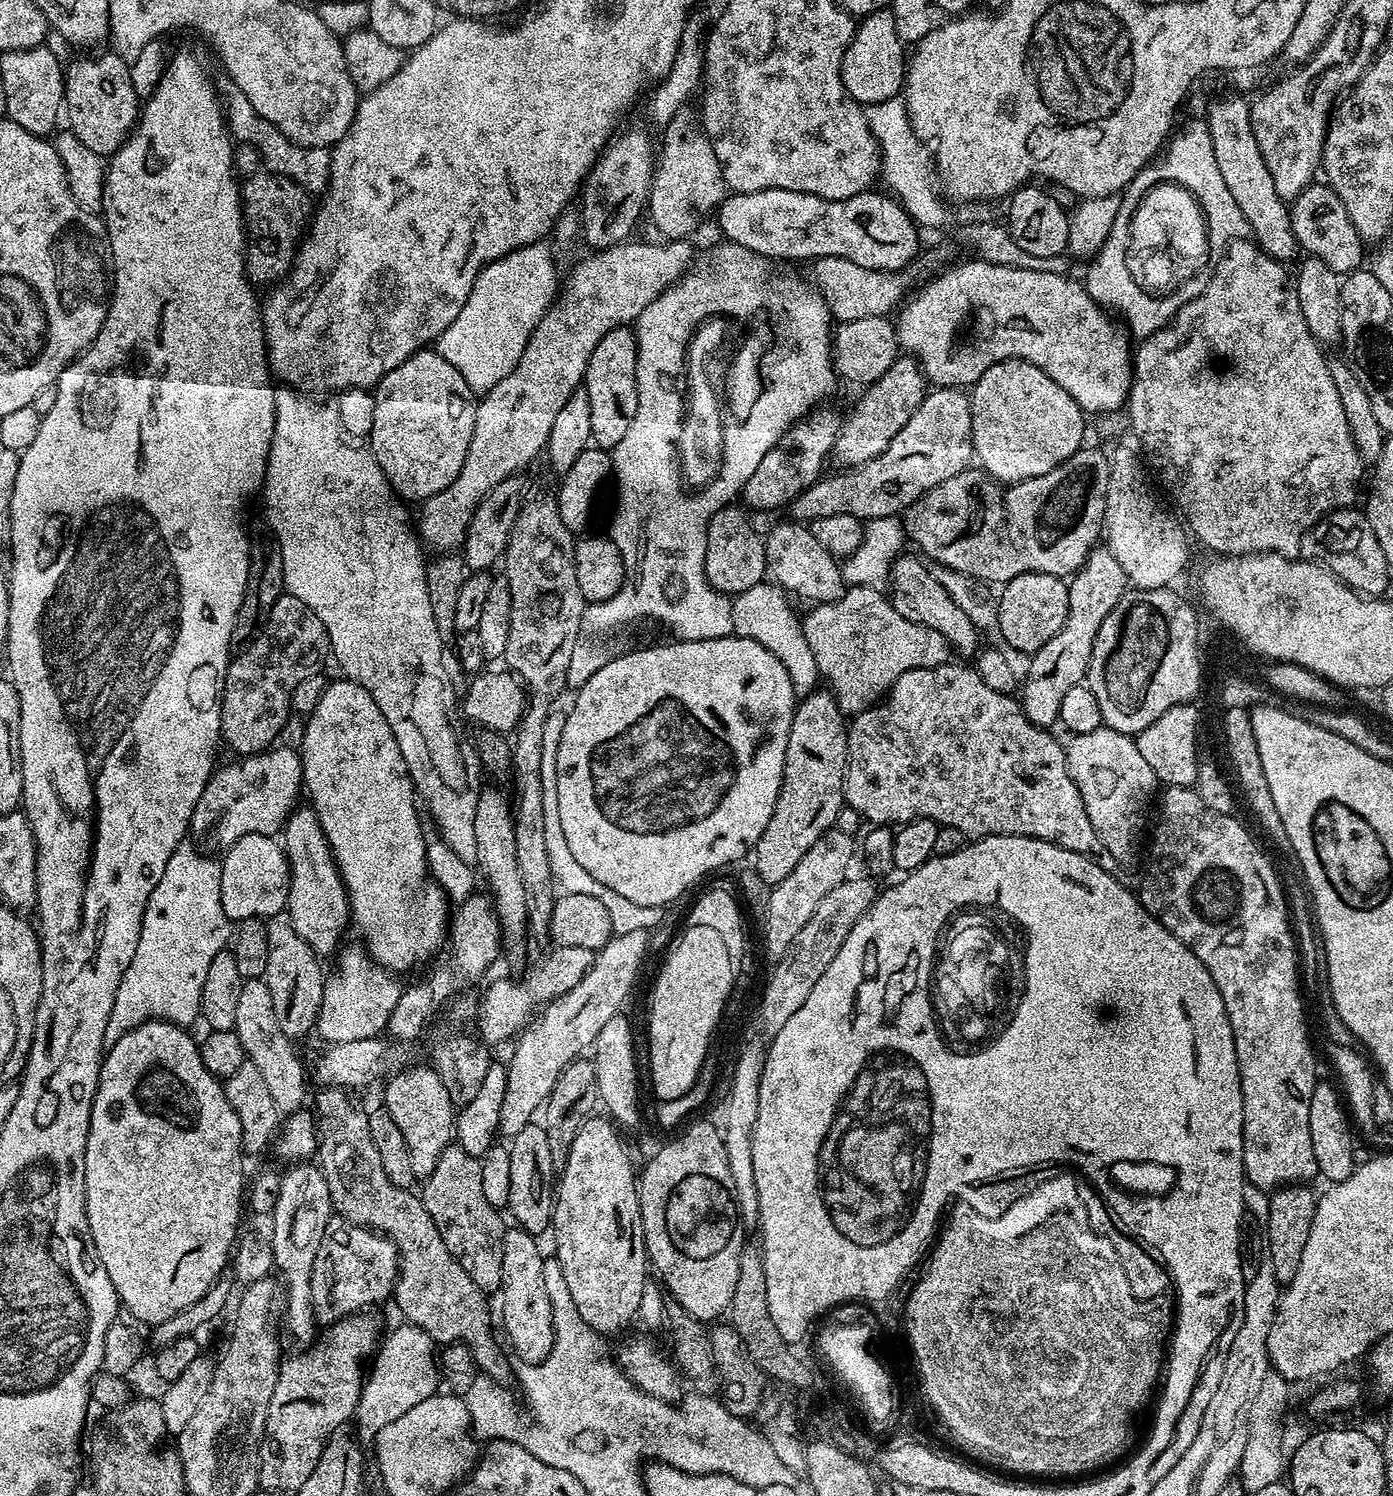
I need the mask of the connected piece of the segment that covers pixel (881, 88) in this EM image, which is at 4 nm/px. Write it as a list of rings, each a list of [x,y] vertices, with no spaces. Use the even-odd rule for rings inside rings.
[[[888,8],[869,12],[857,23],[840,73],[846,90],[861,106],[895,100],[901,95],[906,75],[906,45],[898,38],[898,30],[894,30],[894,14]]]

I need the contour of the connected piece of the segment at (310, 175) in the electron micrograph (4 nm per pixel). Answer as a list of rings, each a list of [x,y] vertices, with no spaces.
[[[228,82],[225,85],[222,96],[226,101],[226,123],[229,133],[239,143],[249,143],[250,146],[256,147],[267,171],[298,182],[309,194],[322,194],[328,188],[328,175],[332,165],[329,149],[304,148],[301,144],[295,144],[290,138],[286,138],[286,134],[282,134],[282,130],[278,130],[278,126],[266,122],[256,113],[254,106],[250,106],[250,98],[246,98],[246,94],[242,94],[242,90],[238,90],[236,84]]]

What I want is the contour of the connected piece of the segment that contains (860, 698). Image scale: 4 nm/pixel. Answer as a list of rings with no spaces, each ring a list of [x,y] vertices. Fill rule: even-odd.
[[[852,586],[840,599],[820,602],[813,608],[816,609],[802,620],[806,642],[810,642],[810,650],[814,650],[821,677],[832,683],[831,691],[844,714],[864,712],[872,707],[887,693],[893,682],[911,668],[937,668],[940,664],[949,663],[950,645],[947,638],[936,629],[928,629],[898,614],[891,599],[881,589]]]

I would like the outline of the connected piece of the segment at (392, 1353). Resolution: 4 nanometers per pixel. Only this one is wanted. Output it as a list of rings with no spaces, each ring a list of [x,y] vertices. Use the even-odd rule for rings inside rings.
[[[407,1322],[401,1325],[396,1327],[384,1342],[382,1340],[379,1343],[374,1368],[370,1374],[367,1373],[360,1392],[354,1417],[354,1434],[364,1444],[373,1443],[384,1426],[388,1426],[402,1414],[406,1414],[410,1408],[434,1396],[440,1384],[434,1342],[423,1328]]]

